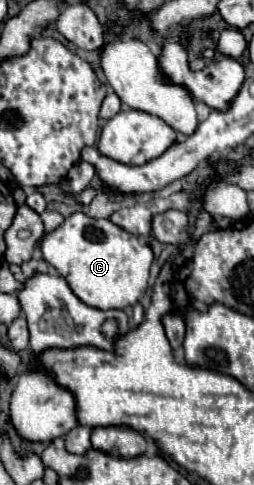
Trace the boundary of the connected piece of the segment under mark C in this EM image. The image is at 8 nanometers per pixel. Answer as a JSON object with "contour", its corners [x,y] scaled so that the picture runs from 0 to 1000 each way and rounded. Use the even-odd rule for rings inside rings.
{"contour":[[[295,437],[240,466],[177,478],[146,507],[161,511],[169,536],[280,586],[295,610],[366,635],[524,631],[579,598],[602,540],[594,511],[437,454],[374,454],[327,437]]]}

